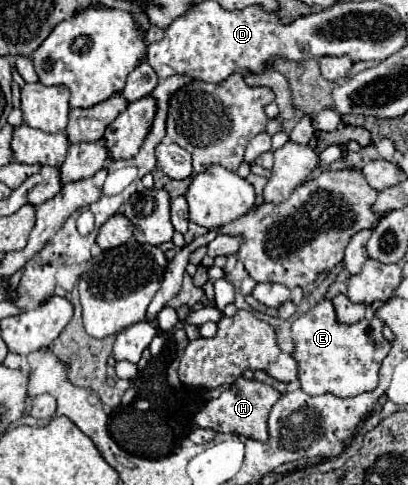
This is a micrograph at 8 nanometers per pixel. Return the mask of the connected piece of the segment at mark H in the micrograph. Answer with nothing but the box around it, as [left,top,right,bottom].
[195,377,279,443]

